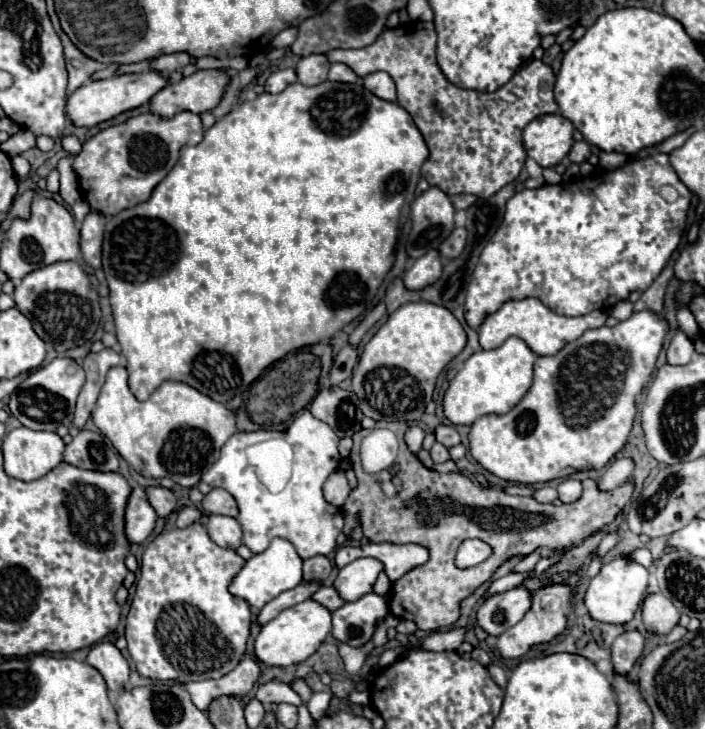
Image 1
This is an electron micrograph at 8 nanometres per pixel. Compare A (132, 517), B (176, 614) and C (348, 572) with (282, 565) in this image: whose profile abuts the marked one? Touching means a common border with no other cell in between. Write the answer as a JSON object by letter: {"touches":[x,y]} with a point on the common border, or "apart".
{"A":"apart","B":{"touches":[231,583]},"C":"apart"}

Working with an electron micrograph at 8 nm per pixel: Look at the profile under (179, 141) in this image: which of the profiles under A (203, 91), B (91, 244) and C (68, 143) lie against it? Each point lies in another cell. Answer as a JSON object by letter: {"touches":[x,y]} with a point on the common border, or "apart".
{"A":{"touches":[174,114]},"B":{"touches":[100,212]},"C":{"touches":[81,150]}}

